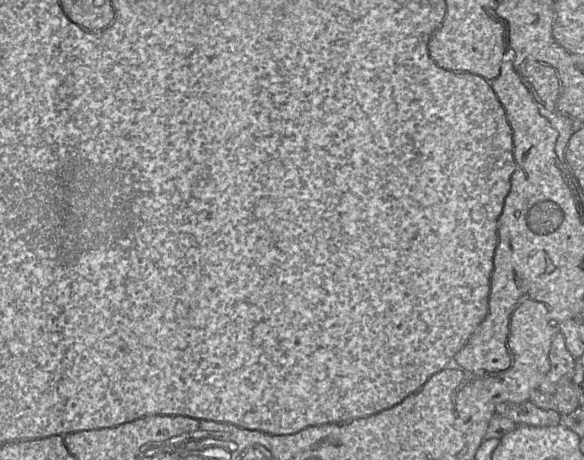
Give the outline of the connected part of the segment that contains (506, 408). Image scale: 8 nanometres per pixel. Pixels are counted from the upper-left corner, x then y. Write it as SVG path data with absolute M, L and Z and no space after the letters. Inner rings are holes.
M530 400L522 403L500 403L496 413L507 417L517 425L548 427L560 424L561 415L554 409L544 410L535 406Z

